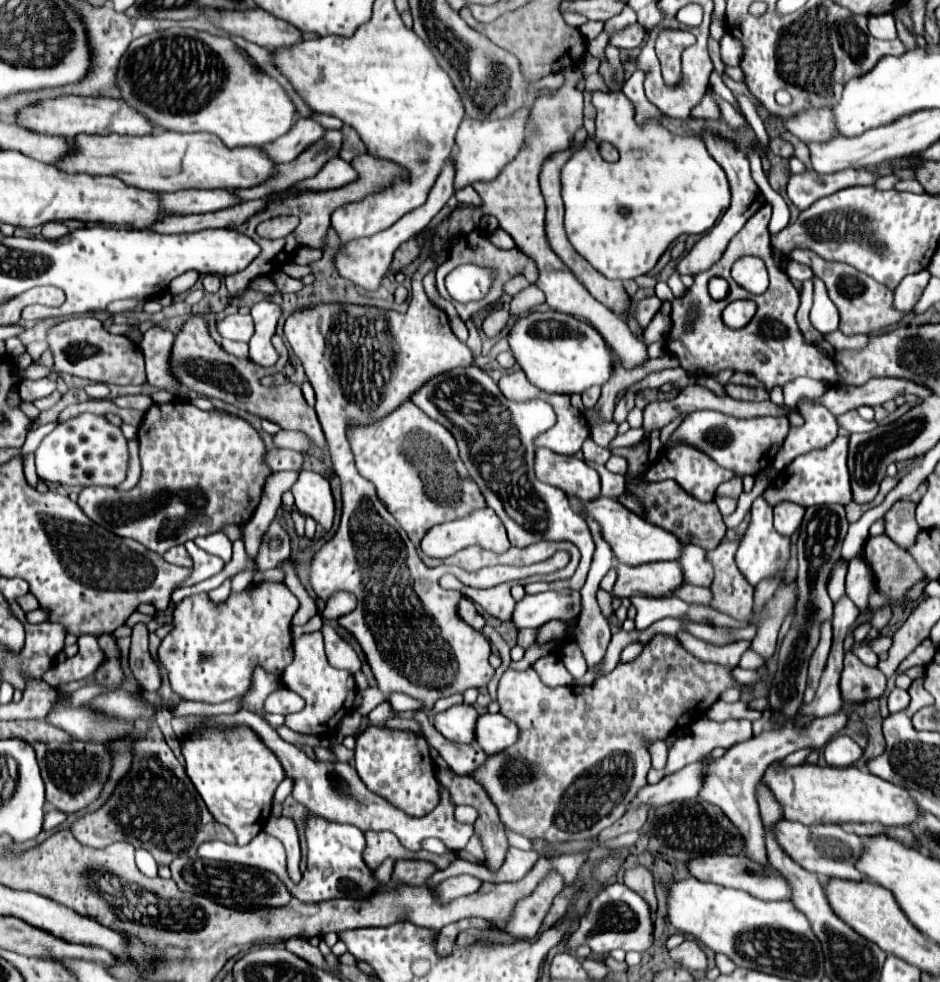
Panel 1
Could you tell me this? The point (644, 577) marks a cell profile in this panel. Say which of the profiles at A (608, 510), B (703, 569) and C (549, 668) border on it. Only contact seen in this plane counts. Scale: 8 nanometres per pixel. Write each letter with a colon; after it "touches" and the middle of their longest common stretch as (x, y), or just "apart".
A: touches (646, 564)
B: touches (682, 571)
C: apart

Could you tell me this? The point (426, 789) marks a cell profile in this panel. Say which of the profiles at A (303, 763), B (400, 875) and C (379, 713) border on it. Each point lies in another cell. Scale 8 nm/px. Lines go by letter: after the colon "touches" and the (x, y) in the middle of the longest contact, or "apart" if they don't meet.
A: touches (389, 801)
B: apart
C: touches (375, 724)

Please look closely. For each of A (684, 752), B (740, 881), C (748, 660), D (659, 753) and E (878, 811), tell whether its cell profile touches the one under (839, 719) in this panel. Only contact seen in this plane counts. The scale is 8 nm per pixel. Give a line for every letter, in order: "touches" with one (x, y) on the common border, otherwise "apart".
A: touches (737, 743)
B: touches (753, 858)
C: apart
D: apart
E: touches (769, 766)

